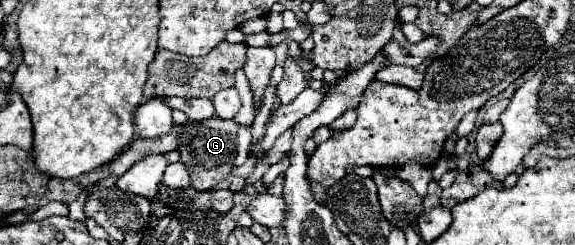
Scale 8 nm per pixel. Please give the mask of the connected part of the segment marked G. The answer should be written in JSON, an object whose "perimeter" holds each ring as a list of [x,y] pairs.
{"perimeter":[[[210,117],[204,121],[186,121],[184,135],[180,135],[180,161],[188,167],[192,187],[196,191],[208,191],[216,187],[234,167],[236,159],[236,129],[234,121],[226,121],[220,117]]]}

